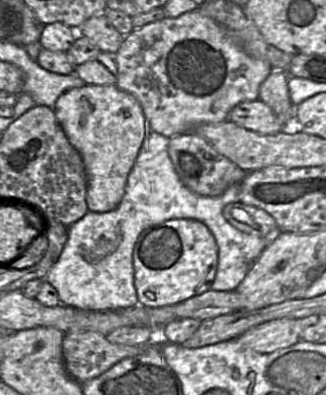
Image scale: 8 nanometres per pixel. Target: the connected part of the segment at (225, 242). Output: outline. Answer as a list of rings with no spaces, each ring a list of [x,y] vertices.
[[[149,130],[138,157],[129,173],[124,197],[113,211],[88,213],[68,227],[68,240],[58,261],[47,273],[48,281],[58,292],[60,303],[84,311],[106,311],[131,308],[139,304],[135,285],[133,251],[140,234],[147,228],[171,219],[192,219],[204,223],[215,237],[218,246],[218,267],[211,286],[213,291],[234,291],[247,275],[252,264],[268,245],[271,238],[242,232],[232,226],[223,216],[226,205],[239,202],[240,186],[230,186],[217,197],[200,196],[188,189],[179,178],[168,153],[168,137]]]

